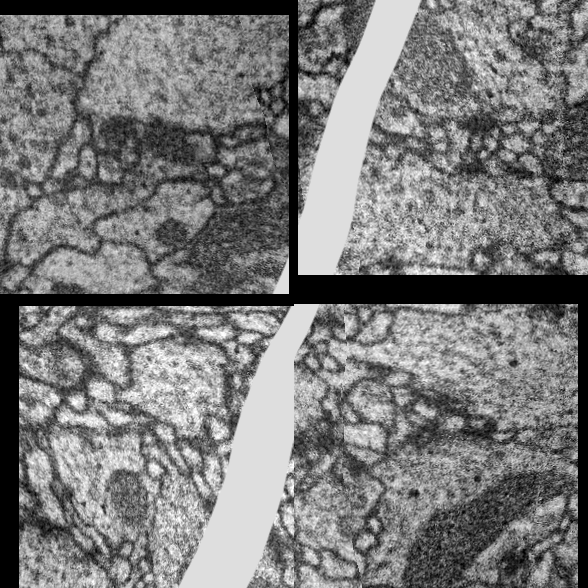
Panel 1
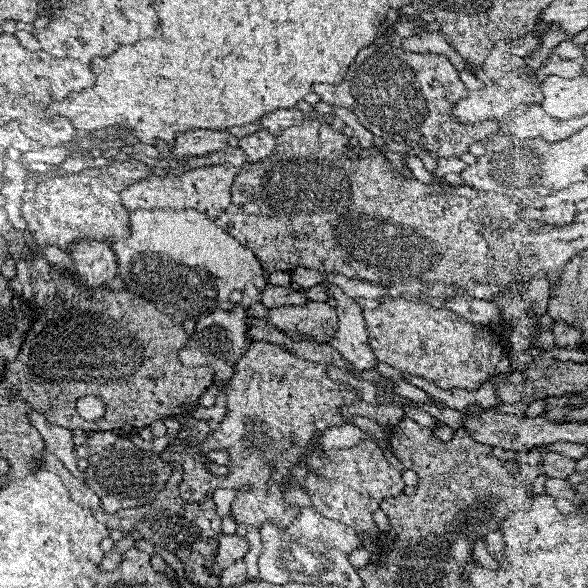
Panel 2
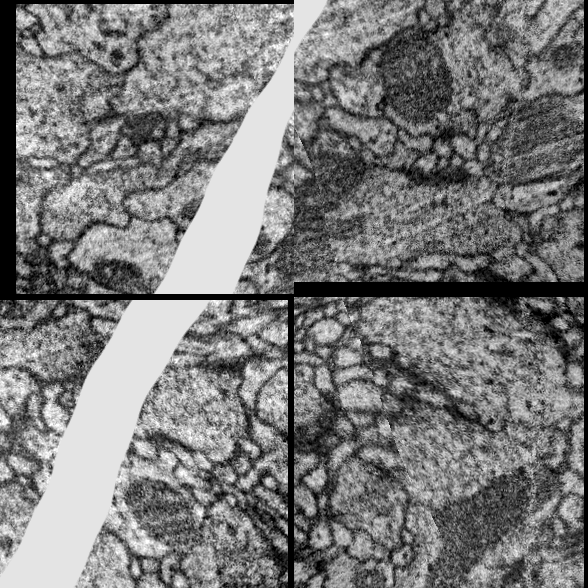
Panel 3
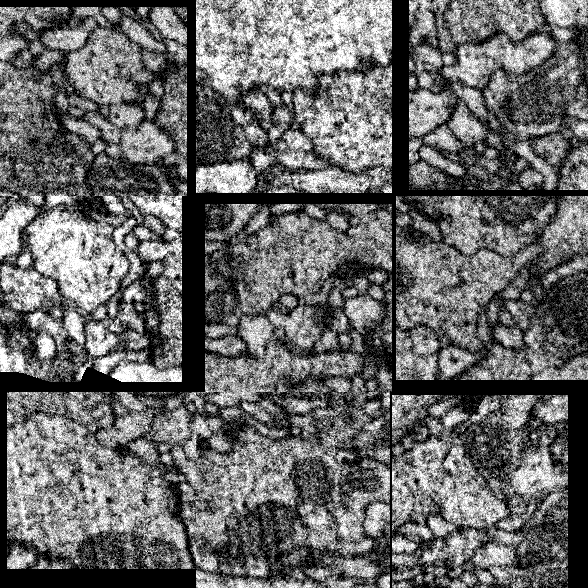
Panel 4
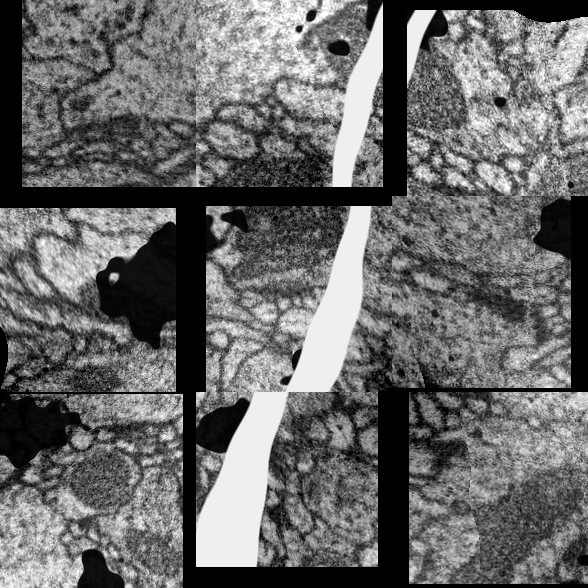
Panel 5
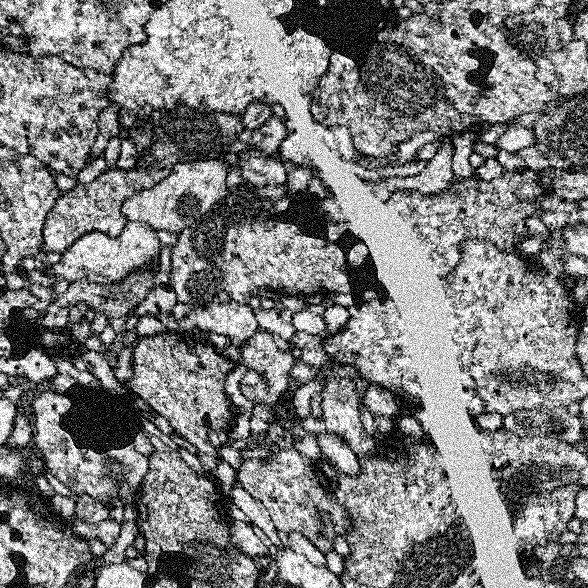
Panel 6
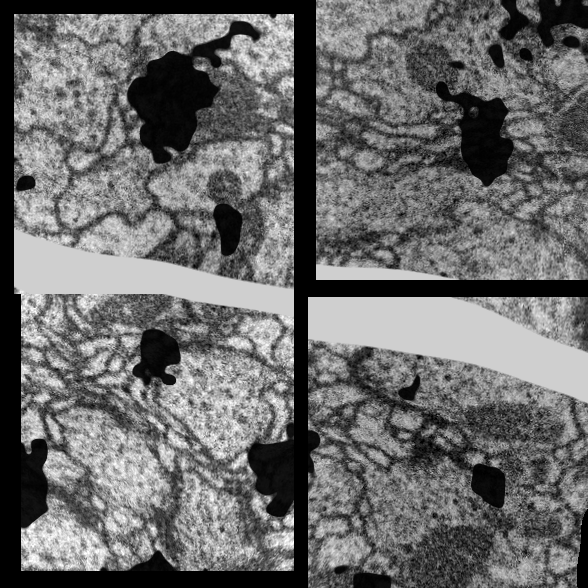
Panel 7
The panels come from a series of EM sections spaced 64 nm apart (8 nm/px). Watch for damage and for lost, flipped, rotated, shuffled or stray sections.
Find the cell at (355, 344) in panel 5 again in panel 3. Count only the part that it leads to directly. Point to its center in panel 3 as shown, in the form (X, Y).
(328, 331)

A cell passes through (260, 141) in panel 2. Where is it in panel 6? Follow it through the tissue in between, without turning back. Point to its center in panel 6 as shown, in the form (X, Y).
(268, 138)

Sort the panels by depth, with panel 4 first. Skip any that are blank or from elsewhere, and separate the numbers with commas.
4, 7, 6, 1, 3, 5, 2

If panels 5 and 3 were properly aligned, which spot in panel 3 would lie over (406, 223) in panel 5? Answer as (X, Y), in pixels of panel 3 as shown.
(425, 232)

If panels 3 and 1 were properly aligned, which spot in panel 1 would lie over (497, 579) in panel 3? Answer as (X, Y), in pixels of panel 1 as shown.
(497, 570)

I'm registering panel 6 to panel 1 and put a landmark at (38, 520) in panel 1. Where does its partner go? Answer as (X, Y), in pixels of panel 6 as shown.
(10, 481)

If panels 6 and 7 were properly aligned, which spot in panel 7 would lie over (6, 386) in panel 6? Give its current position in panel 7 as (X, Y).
(27, 400)

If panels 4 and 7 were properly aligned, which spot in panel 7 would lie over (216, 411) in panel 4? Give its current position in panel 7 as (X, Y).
(412, 442)

